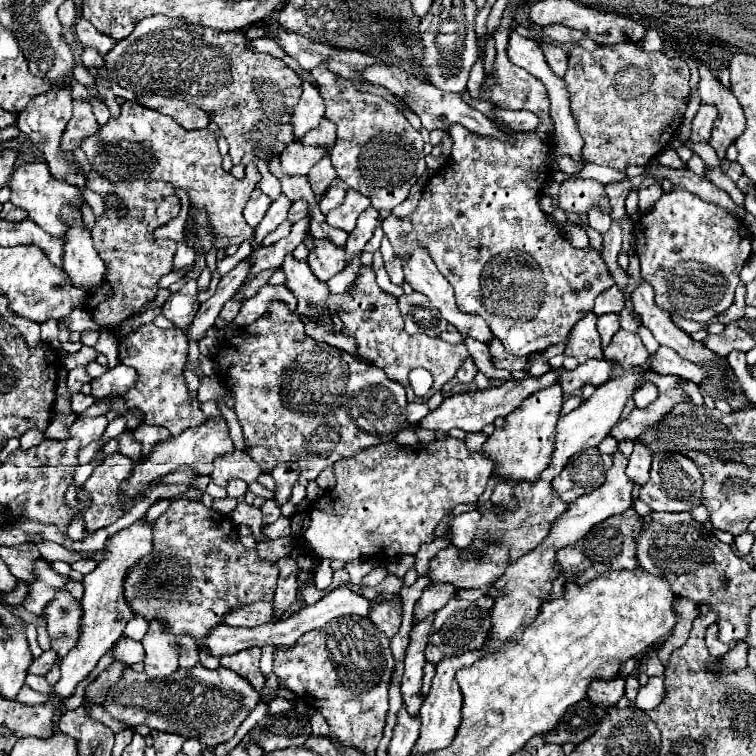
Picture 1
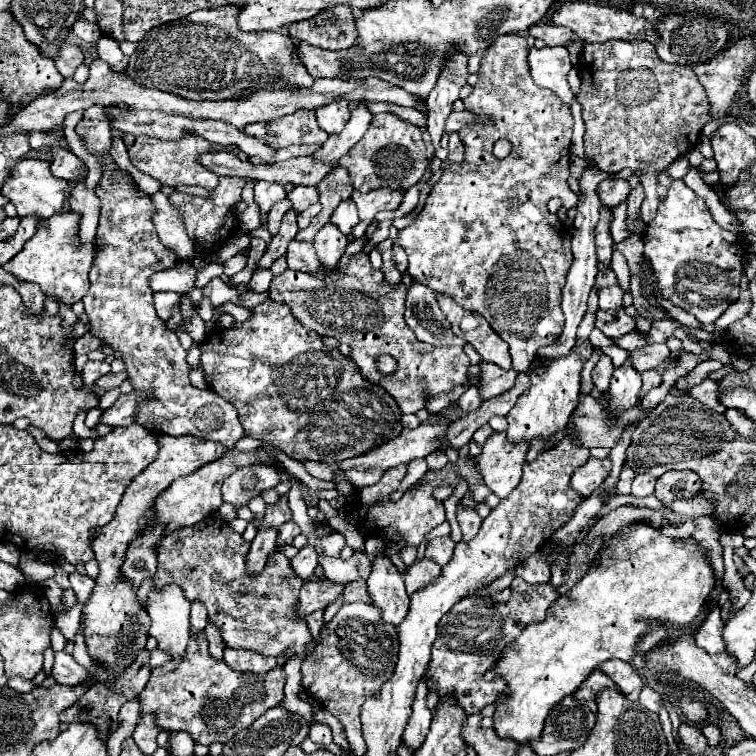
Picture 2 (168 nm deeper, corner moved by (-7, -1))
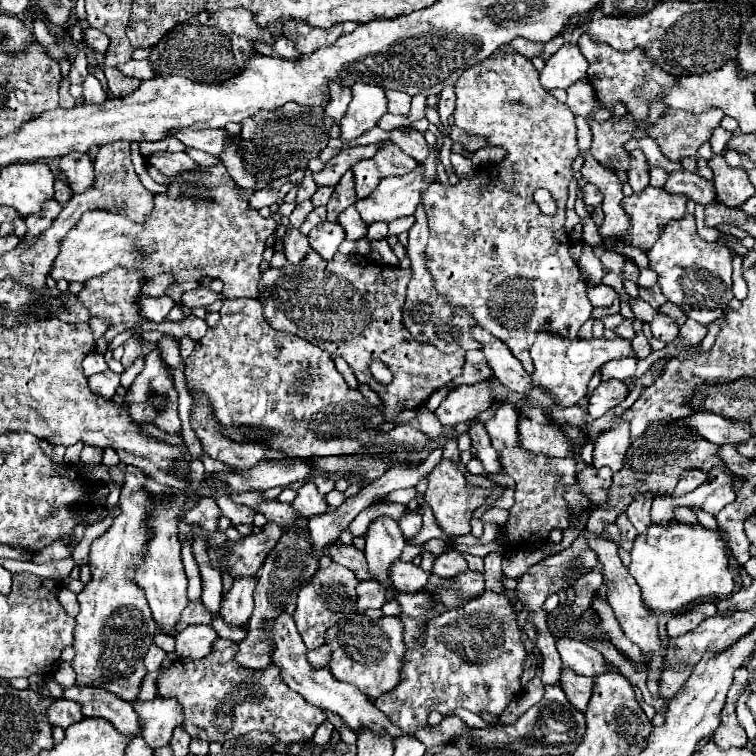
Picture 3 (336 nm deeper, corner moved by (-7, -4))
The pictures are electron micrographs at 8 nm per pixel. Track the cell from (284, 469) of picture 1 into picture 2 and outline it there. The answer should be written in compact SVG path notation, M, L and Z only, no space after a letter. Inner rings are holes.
M284 495L276 505L268 505L268 507L266 507L266 515L264 515L264 519L256 525L256 529L268 529L268 527L278 529L282 523L286 523L286 521L290 521L290 519L292 519L292 511L290 511L290 507L288 507L288 497Z

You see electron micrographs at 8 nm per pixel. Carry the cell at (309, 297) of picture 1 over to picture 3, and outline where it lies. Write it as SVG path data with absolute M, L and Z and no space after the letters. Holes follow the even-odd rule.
M286 226L286 236L284 236L284 254L288 258L290 264L298 264L300 260L304 260L304 256L308 254L310 244L308 238L302 236L296 228Z

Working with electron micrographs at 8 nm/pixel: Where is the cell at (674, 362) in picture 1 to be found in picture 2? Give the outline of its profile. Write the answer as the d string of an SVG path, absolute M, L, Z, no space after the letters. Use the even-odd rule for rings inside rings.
M656 343L656 345L646 345L640 349L632 349L628 351L632 367L642 373L648 369L656 369L660 365L664 365L670 357L670 349L666 347L666 343Z

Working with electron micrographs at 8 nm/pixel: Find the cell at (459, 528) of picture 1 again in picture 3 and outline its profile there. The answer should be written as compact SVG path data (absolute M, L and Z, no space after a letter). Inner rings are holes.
M442 458L442 462L434 468L434 472L430 472L428 476L428 490L424 494L424 500L430 504L438 524L454 536L462 536L470 532L470 518L472 512L486 500L486 490L484 488L474 488L470 484L466 484L464 474L460 472L458 464L452 462L450 458Z

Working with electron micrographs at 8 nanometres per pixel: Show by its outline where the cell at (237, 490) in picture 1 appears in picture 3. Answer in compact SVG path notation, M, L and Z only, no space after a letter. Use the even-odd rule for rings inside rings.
M306 482L294 502L292 502L292 508L302 514L302 516L314 516L314 514L324 514L326 512L326 502L322 500L322 494L318 492L316 484L314 482Z

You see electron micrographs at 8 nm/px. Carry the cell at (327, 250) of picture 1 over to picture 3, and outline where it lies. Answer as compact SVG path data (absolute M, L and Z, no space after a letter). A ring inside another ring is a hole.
M322 222L308 234L310 246L324 258L332 260L332 256L338 252L338 246L344 240L344 230L336 222Z

